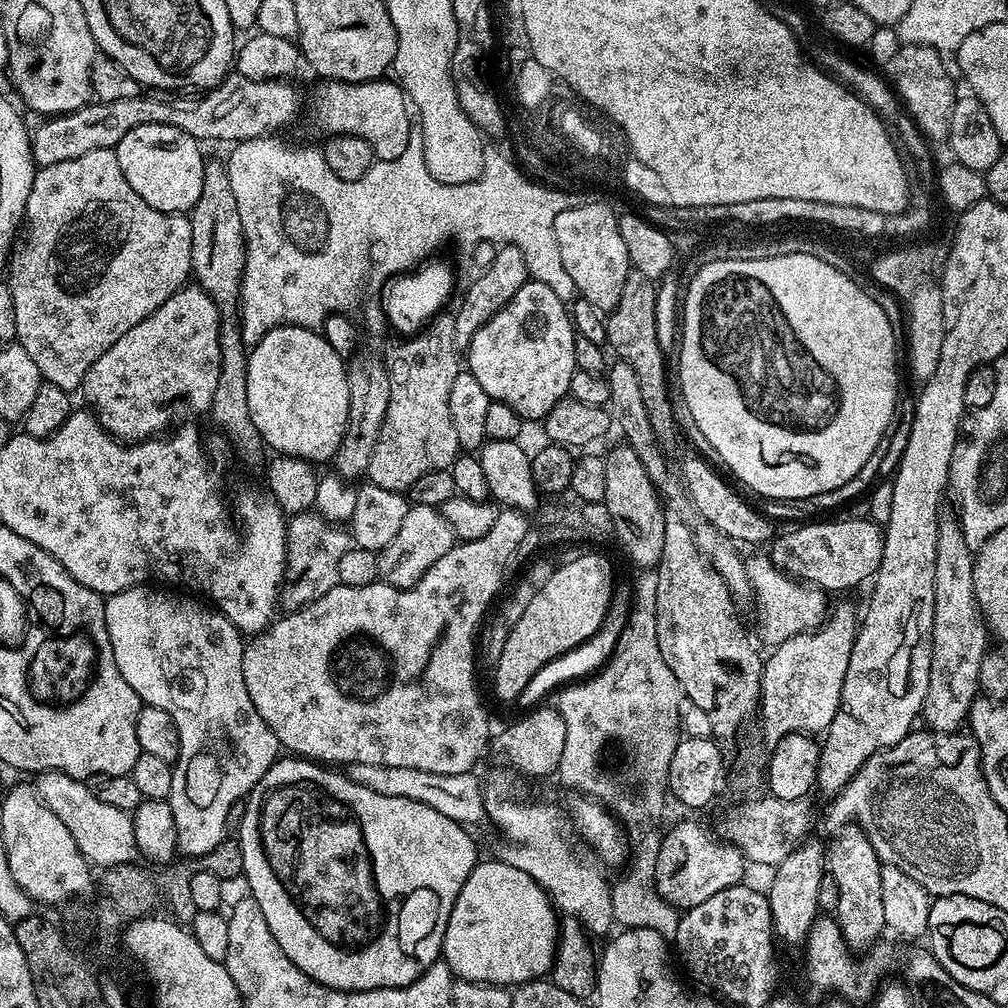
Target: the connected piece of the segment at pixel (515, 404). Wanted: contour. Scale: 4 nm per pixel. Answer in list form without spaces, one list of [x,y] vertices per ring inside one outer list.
[[[529,279],[518,294],[514,294],[514,298],[510,298],[510,302],[506,302],[506,306],[498,310],[494,318],[490,318],[490,322],[476,331],[466,349],[466,368],[474,374],[474,378],[478,378],[482,390],[486,390],[491,400],[506,402],[506,406],[510,406],[510,410],[517,412],[525,421],[540,422],[550,410],[554,410],[557,402],[569,395],[570,378],[574,378],[577,369],[574,356],[576,338],[565,301],[560,300],[550,286]]]

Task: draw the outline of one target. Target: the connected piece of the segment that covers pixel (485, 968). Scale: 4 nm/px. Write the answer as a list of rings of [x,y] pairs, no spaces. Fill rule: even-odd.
[[[493,858],[473,863],[470,878],[458,890],[454,906],[448,912],[446,934],[442,937],[442,960],[450,966],[453,977],[479,984],[515,986],[528,980],[547,977],[556,957],[558,912],[542,886],[526,870]]]

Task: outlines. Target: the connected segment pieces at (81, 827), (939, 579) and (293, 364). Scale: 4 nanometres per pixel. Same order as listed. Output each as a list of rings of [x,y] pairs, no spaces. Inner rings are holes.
[[[42,772],[35,780],[36,795],[46,807],[54,810],[62,826],[70,830],[70,838],[74,838],[85,860],[105,869],[137,859],[134,826],[129,813],[118,810],[118,806],[106,806],[106,802],[100,801],[85,781],[76,780],[65,772]]]
[[[941,515],[940,525],[938,526],[938,555],[934,558],[934,622],[932,623],[932,657],[930,658],[930,682],[926,690],[926,698],[924,699],[924,711],[922,720],[925,720],[927,727],[933,732],[956,732],[959,729],[959,724],[963,725],[968,719],[968,712],[972,709],[973,700],[977,699],[978,689],[980,687],[980,663],[984,657],[984,653],[989,651],[990,633],[988,625],[984,622],[984,615],[980,613],[980,604],[976,600],[974,594],[974,570],[972,562],[974,559],[974,550],[966,542],[966,538],[960,529],[960,521],[955,515]]]
[[[284,324],[281,328],[270,330],[257,344],[251,345],[246,374],[246,402],[261,441],[267,447],[269,444],[273,453],[313,462],[331,461],[342,442],[342,434],[346,434],[346,418],[350,414],[346,360],[335,352],[319,331]]]

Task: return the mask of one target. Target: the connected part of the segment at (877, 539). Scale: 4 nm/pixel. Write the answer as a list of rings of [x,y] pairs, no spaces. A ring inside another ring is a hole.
[[[863,519],[828,520],[825,524],[804,524],[801,528],[786,533],[785,536],[777,535],[770,544],[772,561],[775,562],[777,568],[787,572],[789,576],[823,588],[828,594],[844,592],[847,588],[856,588],[863,580],[868,582],[875,577],[878,566],[882,562],[884,549],[884,534],[881,525],[873,524],[871,519]]]

